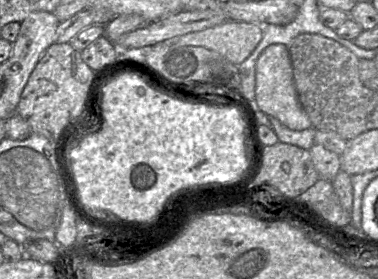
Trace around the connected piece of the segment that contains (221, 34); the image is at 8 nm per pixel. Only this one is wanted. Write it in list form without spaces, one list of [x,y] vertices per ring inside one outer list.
[[[226,21],[202,31],[174,37],[175,45],[197,46],[215,51],[239,66],[256,49],[263,37],[263,26],[255,23]]]

